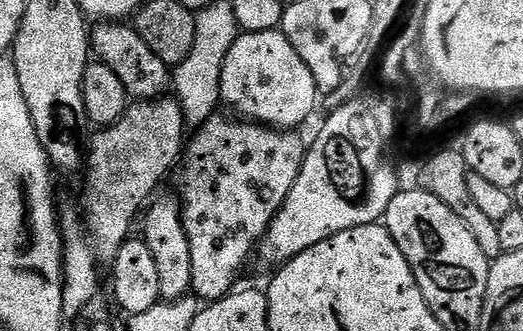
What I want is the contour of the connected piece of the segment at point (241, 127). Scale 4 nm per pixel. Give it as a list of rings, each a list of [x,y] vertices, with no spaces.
[[[215,114],[197,125],[195,132],[198,133],[191,140],[189,137],[176,172],[182,226],[188,236],[192,256],[190,286],[193,295],[203,302],[223,299],[238,284],[238,275],[241,274],[246,259],[255,255],[275,214],[282,209],[282,203],[288,198],[302,169],[304,155],[304,140],[302,144],[301,138],[294,136],[298,134],[293,131],[267,128],[265,124],[247,122],[242,118],[229,120],[222,115]]]

